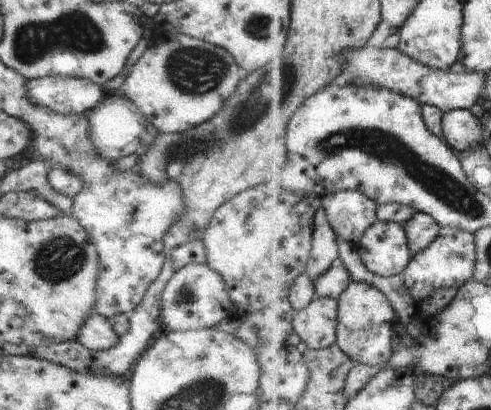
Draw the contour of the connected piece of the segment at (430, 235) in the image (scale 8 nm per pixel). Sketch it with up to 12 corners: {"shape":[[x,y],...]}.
{"shape":[[418,212],[407,224],[414,256],[443,231],[432,214]]}

